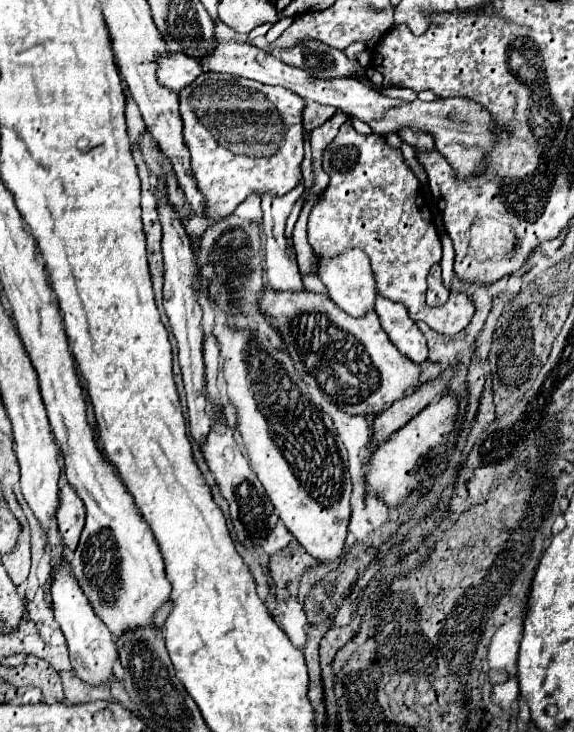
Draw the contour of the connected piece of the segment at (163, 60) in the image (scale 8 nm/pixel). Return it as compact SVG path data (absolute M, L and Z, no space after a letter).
M167 51L157 57L157 81L167 89L179 91L189 85L199 73L199 63L195 59L189 59L187 55Z

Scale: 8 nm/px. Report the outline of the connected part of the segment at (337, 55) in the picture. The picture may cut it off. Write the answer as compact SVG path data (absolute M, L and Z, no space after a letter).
M303 39L301 43L297 43L297 47L281 49L279 57L317 79L351 77L355 73L365 73L357 63L349 61L343 51L333 49L317 39Z

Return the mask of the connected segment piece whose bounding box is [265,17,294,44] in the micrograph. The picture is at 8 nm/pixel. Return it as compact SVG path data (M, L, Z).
M283 18L281 21L274 24L271 29L265 35L265 38L269 44L276 41L282 33L293 23L294 18Z

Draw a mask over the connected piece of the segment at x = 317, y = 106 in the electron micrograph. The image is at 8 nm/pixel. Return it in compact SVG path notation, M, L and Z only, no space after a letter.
M307 103L305 105L305 111L303 111L303 127L307 131L319 127L325 123L325 119L329 119L337 109L335 107L327 107L327 105L321 105L321 103Z

